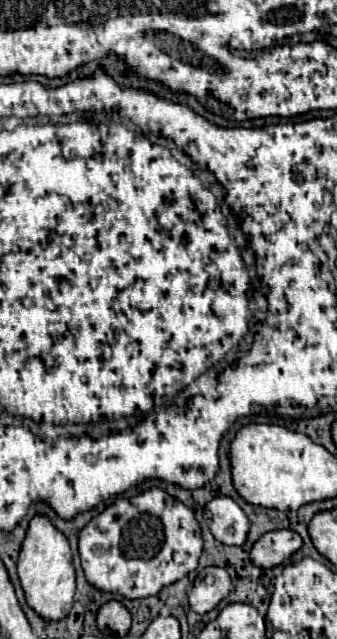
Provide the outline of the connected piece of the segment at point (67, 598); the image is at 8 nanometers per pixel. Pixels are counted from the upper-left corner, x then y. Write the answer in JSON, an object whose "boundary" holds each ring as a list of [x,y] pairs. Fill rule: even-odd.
{"boundary":[[[44,514],[30,520],[26,540],[18,558],[18,576],[28,606],[44,620],[62,620],[70,614],[76,592],[76,576],[72,566],[72,550],[62,532],[58,532]]]}

